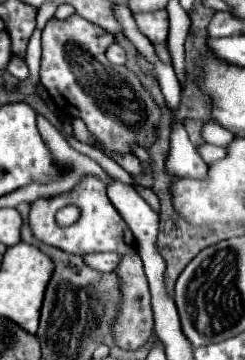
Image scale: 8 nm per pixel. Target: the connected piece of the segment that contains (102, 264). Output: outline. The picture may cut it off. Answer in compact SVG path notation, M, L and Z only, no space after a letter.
M87 253L83 255L83 261L99 273L109 273L117 267L119 255L117 253Z

